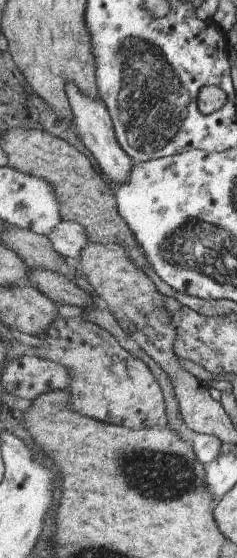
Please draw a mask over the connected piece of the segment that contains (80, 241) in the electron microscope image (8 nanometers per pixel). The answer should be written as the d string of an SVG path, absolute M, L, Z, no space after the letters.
M62 220L49 238L54 247L70 260L81 258L83 249L89 244L87 229L75 221Z

